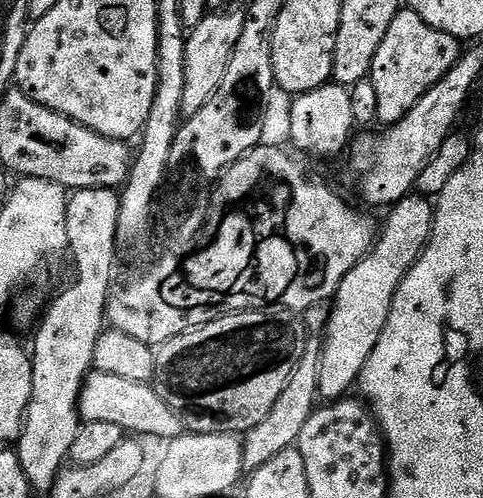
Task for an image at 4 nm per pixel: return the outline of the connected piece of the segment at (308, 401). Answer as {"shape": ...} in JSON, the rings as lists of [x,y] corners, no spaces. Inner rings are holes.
{"shape":[[[319,303],[310,305],[310,309],[302,312],[304,325],[308,329],[306,354],[302,357],[298,369],[294,369],[294,373],[290,373],[290,381],[286,385],[286,389],[282,389],[282,397],[278,397],[278,401],[274,401],[274,409],[270,409],[270,413],[266,413],[266,421],[254,425],[254,429],[250,429],[243,436],[245,472],[256,471],[262,465],[266,465],[266,461],[270,461],[270,457],[278,457],[278,453],[282,453],[282,449],[299,444],[302,429],[306,425],[306,421],[310,421],[312,412],[316,410],[320,399],[320,386],[318,385],[320,348],[324,333],[328,330],[329,310],[328,303]]]}

